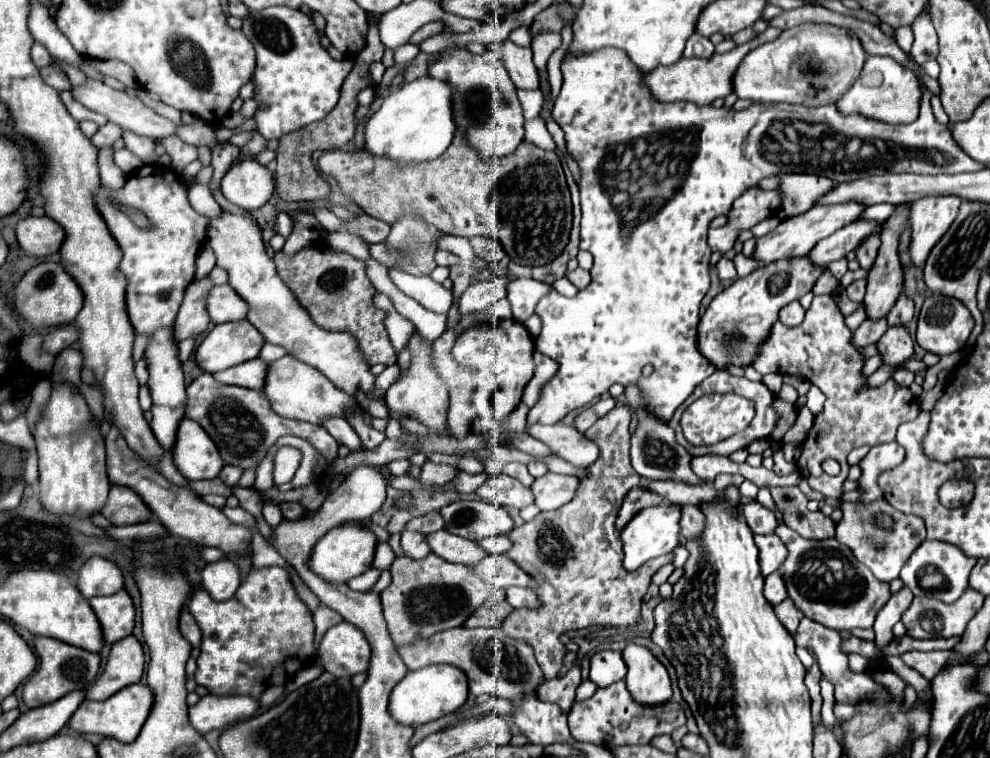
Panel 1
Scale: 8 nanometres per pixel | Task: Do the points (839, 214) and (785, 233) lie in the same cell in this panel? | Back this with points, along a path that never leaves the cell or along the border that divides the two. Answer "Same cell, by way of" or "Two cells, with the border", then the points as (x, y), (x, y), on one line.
Same cell, by way of (796, 236)

